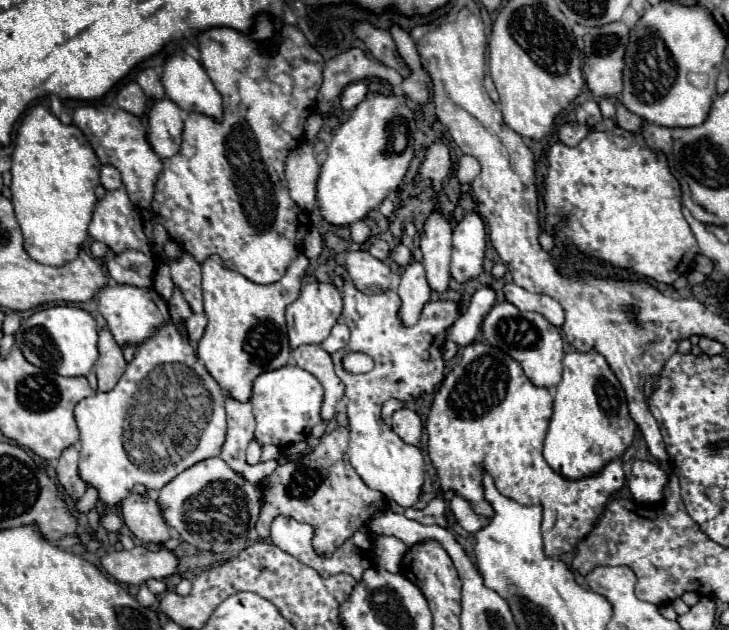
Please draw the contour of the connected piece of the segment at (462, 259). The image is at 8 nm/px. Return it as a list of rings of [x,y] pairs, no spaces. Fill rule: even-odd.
[[[468,212],[462,222],[458,222],[452,238],[452,264],[450,274],[456,282],[466,284],[482,274],[486,250],[486,230],[484,222],[476,212]]]

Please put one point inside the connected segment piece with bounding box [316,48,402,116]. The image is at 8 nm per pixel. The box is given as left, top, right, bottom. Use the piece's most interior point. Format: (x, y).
(350, 66)

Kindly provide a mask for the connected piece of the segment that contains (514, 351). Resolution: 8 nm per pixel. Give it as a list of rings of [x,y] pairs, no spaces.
[[[498,302],[482,320],[482,340],[488,346],[504,350],[510,358],[520,362],[524,374],[534,386],[554,388],[562,378],[562,336],[556,326],[552,326],[544,316],[536,312],[520,312],[510,302]]]

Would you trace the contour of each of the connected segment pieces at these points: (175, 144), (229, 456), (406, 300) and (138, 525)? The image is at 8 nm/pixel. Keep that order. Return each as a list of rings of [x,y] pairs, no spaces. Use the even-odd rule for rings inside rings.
[[[168,98],[152,104],[148,112],[148,142],[160,158],[170,158],[182,142],[182,110]]]
[[[232,398],[226,400],[226,420],[228,420],[228,432],[226,432],[226,442],[222,446],[220,458],[244,480],[252,484],[260,484],[268,474],[278,466],[277,460],[269,460],[250,466],[246,462],[246,446],[254,438],[254,416],[252,416],[252,406],[250,402],[240,404]]]
[[[410,262],[402,276],[400,276],[400,286],[398,286],[398,296],[400,296],[400,310],[398,318],[404,326],[414,326],[420,318],[420,312],[424,304],[430,298],[430,286],[426,282],[426,272],[420,262]]]
[[[132,492],[122,502],[122,518],[128,530],[144,544],[166,542],[170,538],[170,528],[162,520],[158,502],[150,500],[148,496],[140,496]]]

